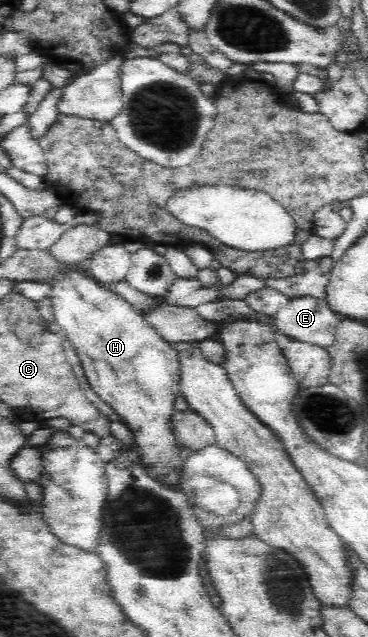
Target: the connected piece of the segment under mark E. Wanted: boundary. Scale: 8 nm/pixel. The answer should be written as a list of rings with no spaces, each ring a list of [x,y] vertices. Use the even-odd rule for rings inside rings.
[[[304,296],[292,298],[271,324],[277,334],[326,349],[335,343],[340,323],[323,298]]]

